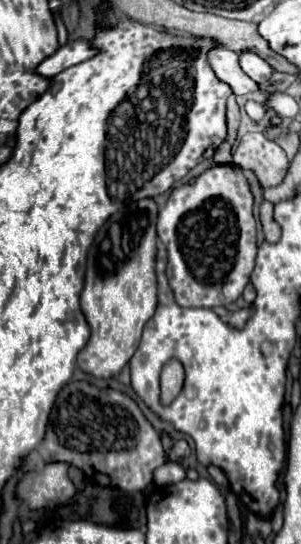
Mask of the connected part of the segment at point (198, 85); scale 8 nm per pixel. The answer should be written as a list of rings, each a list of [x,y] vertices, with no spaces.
[[[203,39],[203,51],[195,51],[195,55],[191,55],[191,103],[187,103],[187,111],[183,111],[183,139],[179,139],[179,147],[175,147],[175,159],[167,163],[167,171],[159,171],[159,179],[155,179],[155,183],[143,183],[143,187],[139,187],[139,191],[135,191],[131,199],[139,201],[169,191],[175,181],[181,181],[203,159],[211,159],[221,141],[225,139],[225,101],[231,95],[231,89],[225,83],[219,83],[219,79],[207,63],[205,53],[213,45],[215,43],[211,43],[211,39]]]

